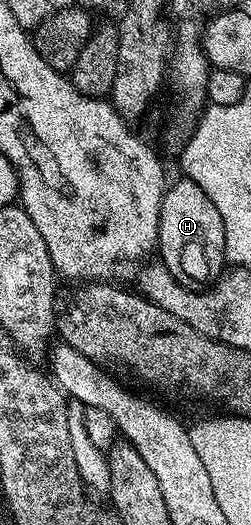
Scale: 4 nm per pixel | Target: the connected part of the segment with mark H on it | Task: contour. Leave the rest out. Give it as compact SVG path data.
M180 178L172 181L171 186L166 187L165 196L161 199L161 217L157 227L157 248L161 256L160 263L177 279L177 283L186 286L208 286L221 275L226 267L225 258L225 231L223 230L223 218L219 218L219 210L215 210L215 202L203 194L203 190L193 180Z

